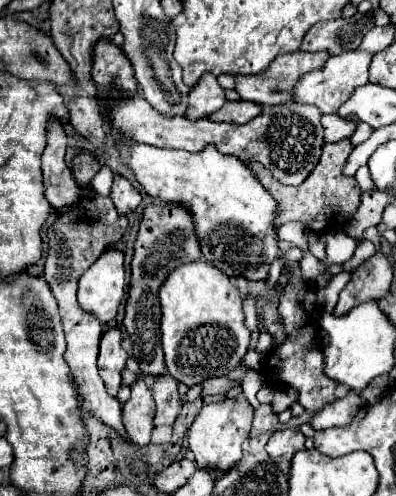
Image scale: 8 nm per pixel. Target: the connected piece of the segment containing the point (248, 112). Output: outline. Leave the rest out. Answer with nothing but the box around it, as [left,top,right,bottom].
[208,100,262,124]

